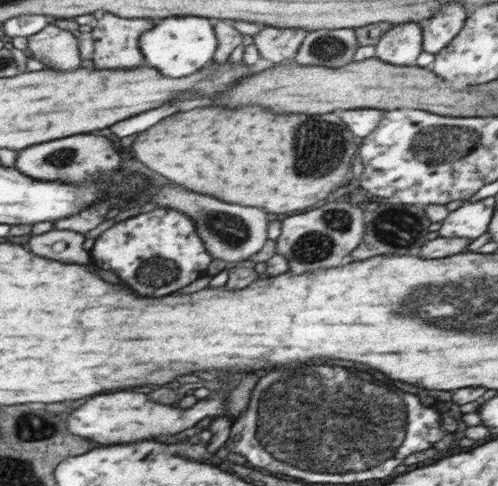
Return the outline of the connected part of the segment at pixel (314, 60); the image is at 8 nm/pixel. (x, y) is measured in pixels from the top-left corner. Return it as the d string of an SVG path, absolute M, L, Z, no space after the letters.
M352 28L310 31L295 55L296 62L302 66L338 68L352 62L358 48Z

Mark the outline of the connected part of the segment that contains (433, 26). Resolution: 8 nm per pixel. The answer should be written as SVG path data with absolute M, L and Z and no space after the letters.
M447 2L437 13L422 22L423 52L438 54L448 47L451 40L462 30L468 12L461 2Z

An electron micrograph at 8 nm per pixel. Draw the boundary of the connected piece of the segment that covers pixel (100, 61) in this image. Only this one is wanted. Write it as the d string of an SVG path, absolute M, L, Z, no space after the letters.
M112 14L95 20L89 36L94 41L95 68L134 68L142 62L138 38L156 26L154 20L126 20Z

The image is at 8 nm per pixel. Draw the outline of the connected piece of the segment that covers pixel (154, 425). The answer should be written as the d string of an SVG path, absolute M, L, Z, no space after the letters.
M114 392L114 394L100 394L90 398L80 408L76 408L66 418L66 422L70 432L84 438L98 438L96 442L100 444L130 444L130 442L154 440L158 436L170 436L182 432L186 428L192 428L206 416L216 416L218 410L220 410L220 400L216 398L206 398L188 410L178 410L178 408L150 402L146 394Z

